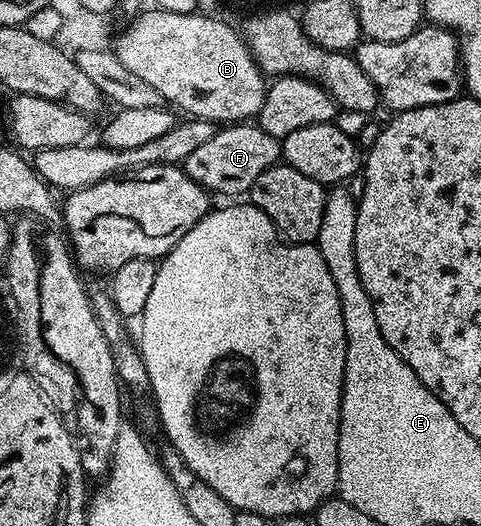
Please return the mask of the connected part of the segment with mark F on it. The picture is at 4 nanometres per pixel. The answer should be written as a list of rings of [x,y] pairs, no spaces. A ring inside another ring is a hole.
[[[225,125],[217,129],[209,141],[187,156],[183,169],[189,174],[191,181],[195,181],[214,196],[244,196],[251,189],[255,177],[274,166],[282,155],[282,144],[261,130],[260,126]]]

